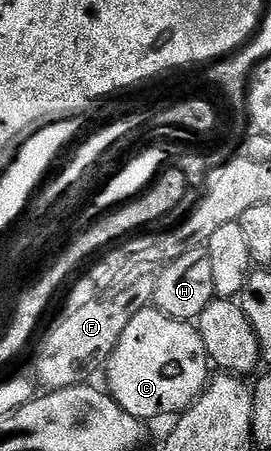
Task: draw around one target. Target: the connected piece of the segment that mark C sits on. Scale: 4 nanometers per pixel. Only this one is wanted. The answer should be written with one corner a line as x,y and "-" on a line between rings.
154,305
143,307
134,317
130,317
130,325
122,333
118,345
109,355
106,364
108,370
107,390
116,404
126,413
141,421
156,419
159,415
179,416
208,386
210,378
210,360
206,353
206,345
202,345
199,330
191,322
166,317

